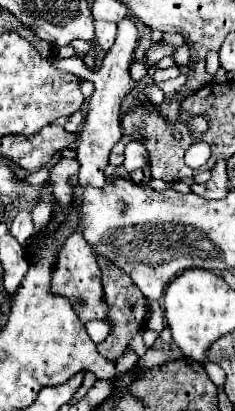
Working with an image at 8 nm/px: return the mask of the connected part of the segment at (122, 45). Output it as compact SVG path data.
M124 18L118 24L118 34L116 34L116 42L112 44L112 48L106 52L104 60L102 60L102 68L100 70L88 70L80 56L74 55L69 58L60 58L55 56L52 59L53 66L66 73L72 73L78 77L92 80L94 84L94 94L88 100L88 114L84 120L84 126L80 130L80 142L76 148L76 158L80 162L80 170L78 170L78 184L82 188L104 188L108 184L108 178L104 174L106 166L108 166L108 156L110 150L116 142L120 142L122 138L122 130L120 130L120 104L124 100L124 96L134 88L134 80L130 78L130 64L132 64L132 54L134 48L138 44L138 28L130 18Z

